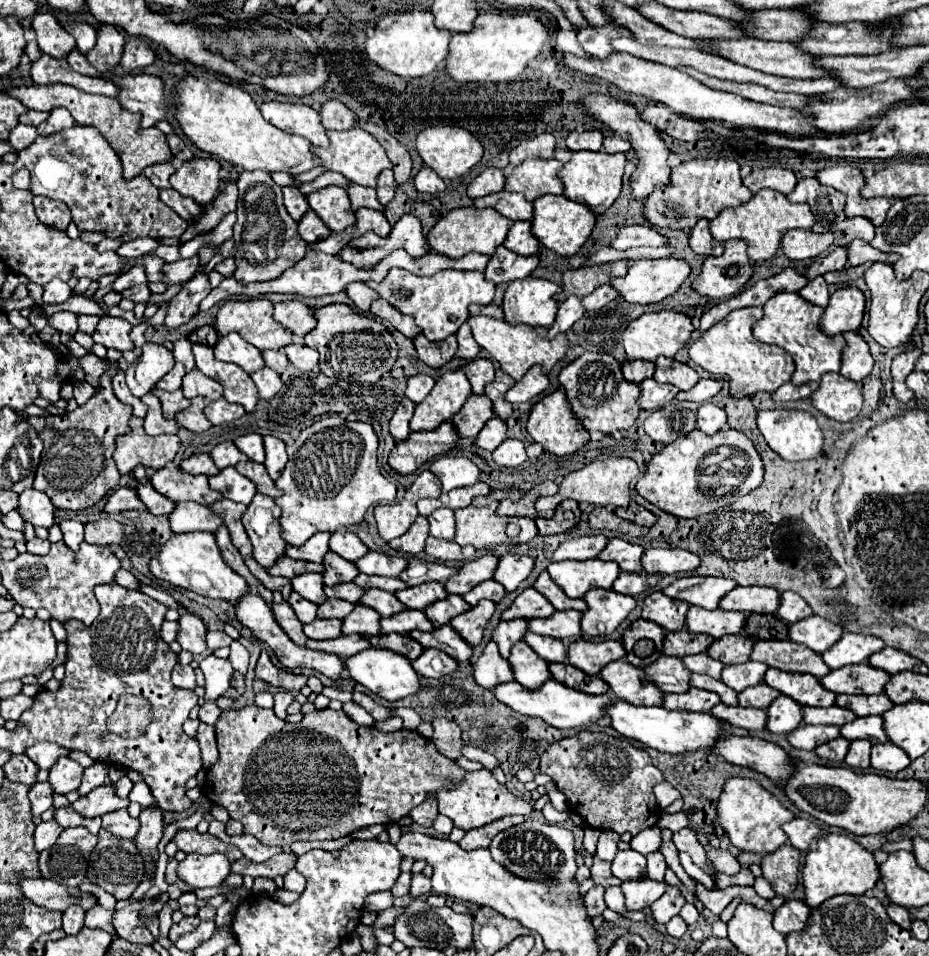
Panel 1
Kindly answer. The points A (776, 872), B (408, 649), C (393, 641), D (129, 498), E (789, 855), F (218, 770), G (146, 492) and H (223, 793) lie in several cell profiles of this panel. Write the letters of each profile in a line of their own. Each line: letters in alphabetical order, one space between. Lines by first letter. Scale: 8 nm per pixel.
A E
B C
D
F H
G

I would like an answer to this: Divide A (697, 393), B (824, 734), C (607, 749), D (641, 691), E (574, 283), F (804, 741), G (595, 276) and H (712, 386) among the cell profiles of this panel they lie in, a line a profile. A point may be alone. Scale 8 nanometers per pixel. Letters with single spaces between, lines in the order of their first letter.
A H
B F
C
D
E G

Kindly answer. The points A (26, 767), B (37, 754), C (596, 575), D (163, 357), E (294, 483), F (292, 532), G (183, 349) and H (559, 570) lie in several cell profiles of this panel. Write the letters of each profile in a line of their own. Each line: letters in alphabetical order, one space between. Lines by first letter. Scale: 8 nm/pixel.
A
B
C H
D
E F
G

